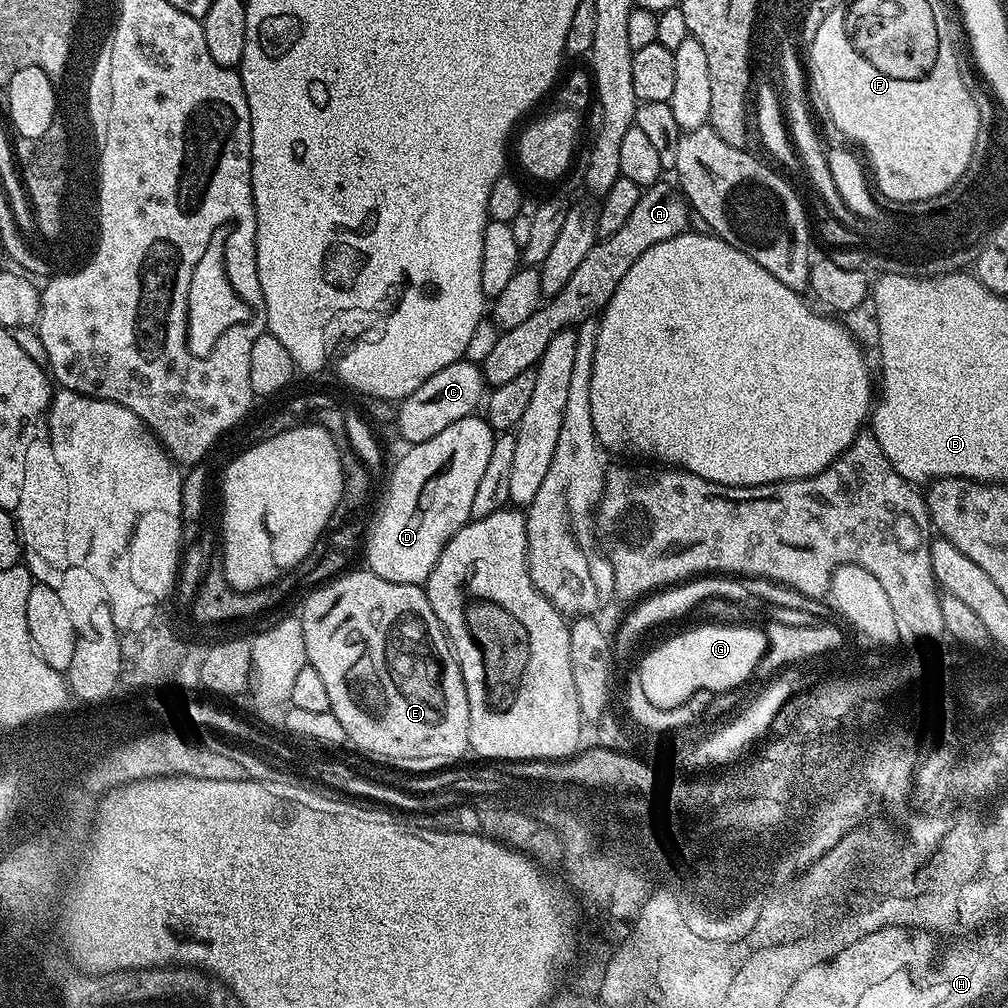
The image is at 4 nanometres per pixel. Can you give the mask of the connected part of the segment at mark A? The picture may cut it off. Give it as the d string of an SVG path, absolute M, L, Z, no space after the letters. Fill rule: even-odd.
M661 182L643 189L626 223L619 230L614 230L614 234L597 239L590 254L582 258L578 270L574 270L570 282L562 286L560 293L541 303L536 312L526 318L526 322L499 333L500 337L489 346L488 353L482 359L485 385L497 388L502 386L502 382L510 382L510 378L518 378L518 374L533 371L542 358L542 350L550 346L550 338L554 338L554 334L603 313L614 290L618 290L618 282L626 276L626 270L630 270L630 266L634 266L634 262L638 262L650 246L658 246L658 242L666 242L666 238L689 231L690 205L673 185L672 188L667 182Z

